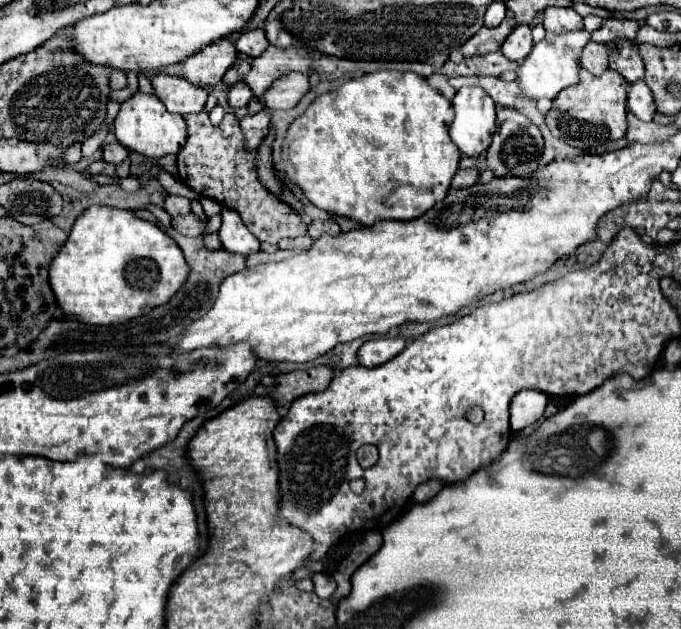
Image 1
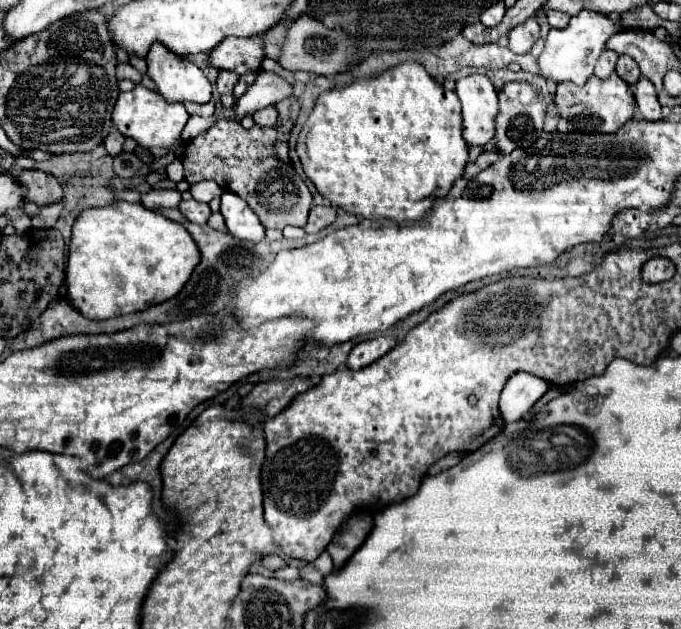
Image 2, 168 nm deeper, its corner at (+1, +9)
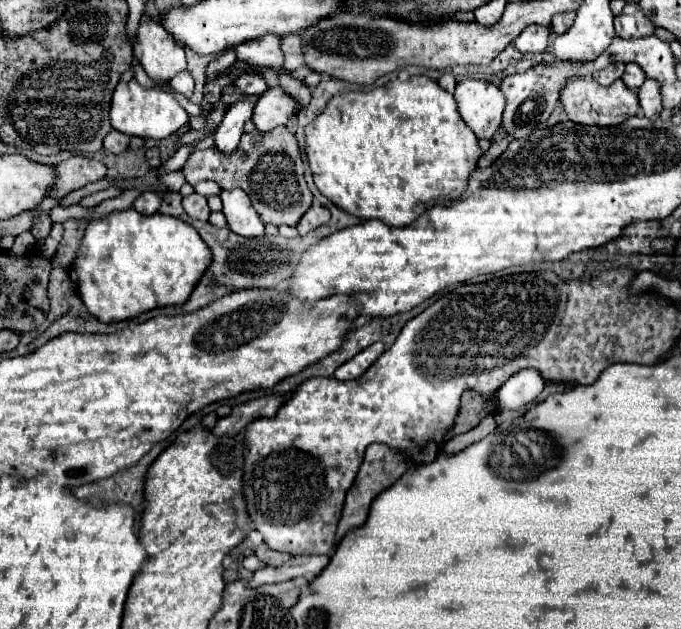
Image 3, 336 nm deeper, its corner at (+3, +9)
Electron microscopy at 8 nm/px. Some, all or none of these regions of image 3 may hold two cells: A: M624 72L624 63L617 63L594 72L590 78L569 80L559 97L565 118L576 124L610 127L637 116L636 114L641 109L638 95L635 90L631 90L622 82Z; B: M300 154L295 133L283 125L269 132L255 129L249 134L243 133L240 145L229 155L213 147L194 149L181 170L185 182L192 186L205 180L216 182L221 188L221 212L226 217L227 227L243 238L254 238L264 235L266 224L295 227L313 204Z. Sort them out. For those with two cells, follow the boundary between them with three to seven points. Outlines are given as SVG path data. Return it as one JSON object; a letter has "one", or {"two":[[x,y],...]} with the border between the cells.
{"A":{"two":[[590,78],[595,79],[602,85],[608,85],[614,80],[620,79]]},"B":{"two":[[221,191],[235,187],[240,188],[248,196],[259,218],[265,224]]}}

